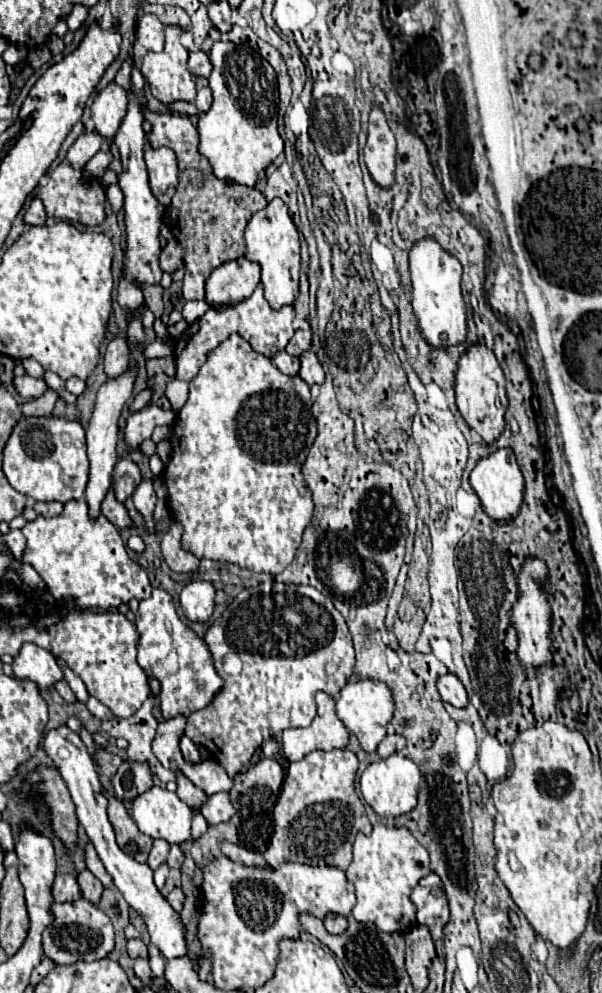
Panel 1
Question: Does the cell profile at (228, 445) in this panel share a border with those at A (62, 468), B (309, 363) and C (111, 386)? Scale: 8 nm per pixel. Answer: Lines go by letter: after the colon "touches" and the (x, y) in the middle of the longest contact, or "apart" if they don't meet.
A: apart
B: touches (303, 380)
C: apart

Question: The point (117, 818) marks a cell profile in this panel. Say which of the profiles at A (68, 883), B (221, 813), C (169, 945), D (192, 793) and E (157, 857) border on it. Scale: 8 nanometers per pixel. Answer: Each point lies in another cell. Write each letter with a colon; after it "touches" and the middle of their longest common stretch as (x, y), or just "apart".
A: apart
B: apart
C: touches (115, 837)
D: apart
E: touches (149, 850)

